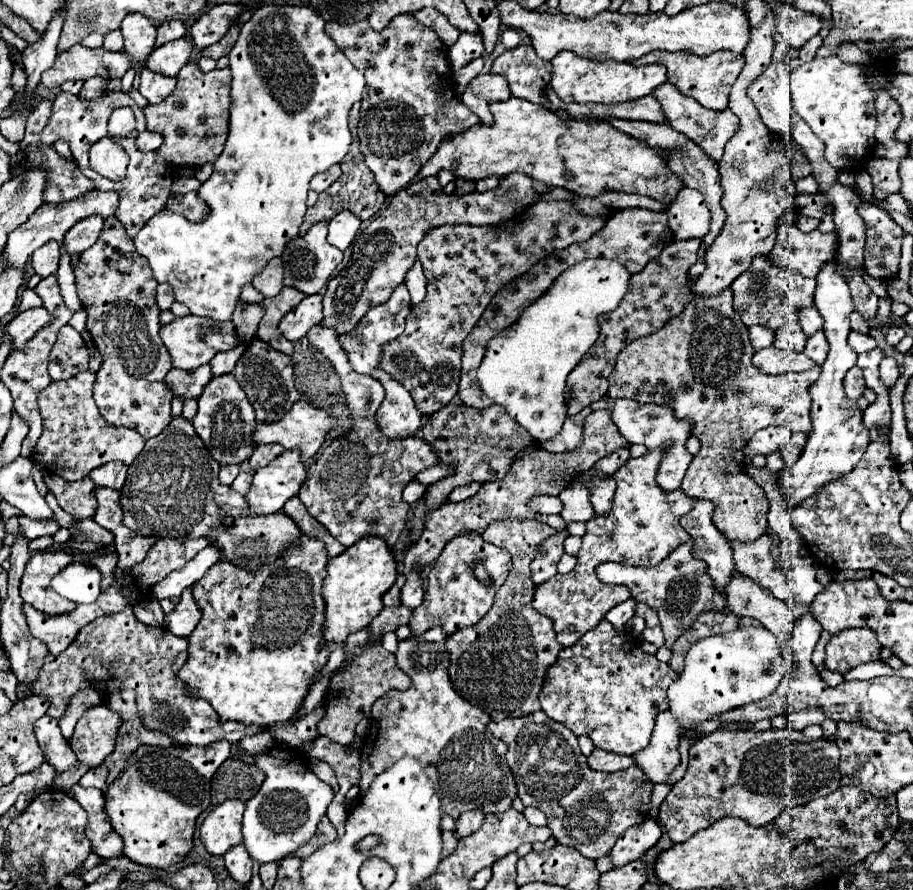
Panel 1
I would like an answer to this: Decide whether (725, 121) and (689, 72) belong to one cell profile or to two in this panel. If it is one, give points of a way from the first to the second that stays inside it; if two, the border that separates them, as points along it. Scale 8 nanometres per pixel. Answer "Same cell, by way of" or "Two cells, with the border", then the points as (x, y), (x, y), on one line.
Two cells, with the border (667, 81), (678, 88), (684, 96), (694, 98), (704, 108), (715, 111), (727, 109)

